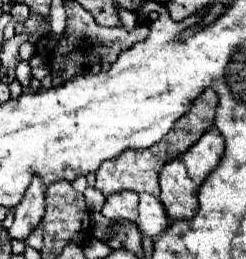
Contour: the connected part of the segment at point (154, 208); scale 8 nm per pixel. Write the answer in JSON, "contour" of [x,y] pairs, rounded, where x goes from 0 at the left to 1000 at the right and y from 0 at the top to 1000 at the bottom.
{"contour":[[[569,745],[569,799],[561,799],[561,884],[577,907],[634,915],[683,876],[683,822],[659,776],[610,745]]]}

